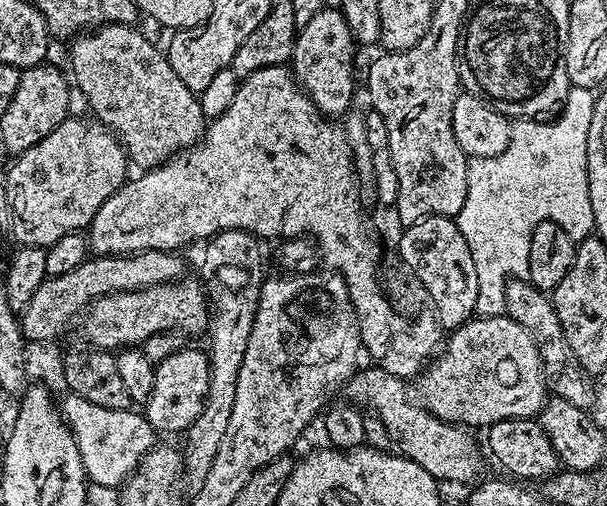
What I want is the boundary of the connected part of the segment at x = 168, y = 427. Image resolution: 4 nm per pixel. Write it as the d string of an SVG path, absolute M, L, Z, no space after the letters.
M182 348L167 360L155 366L155 388L151 396L143 403L145 419L152 424L154 431L165 434L177 434L189 429L191 424L203 412L205 397L209 392L209 355L204 349L189 350Z

